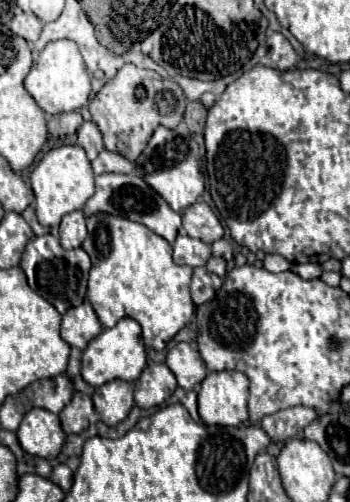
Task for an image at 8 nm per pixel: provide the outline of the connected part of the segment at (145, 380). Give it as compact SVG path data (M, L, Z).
M150 363L134 383L134 401L142 409L162 405L178 387L174 373L166 363Z

